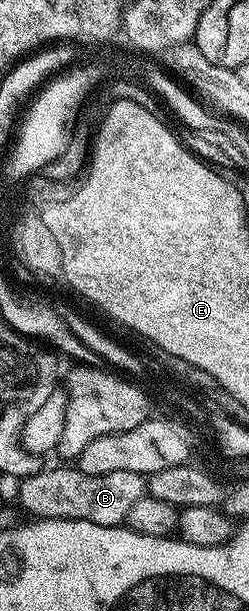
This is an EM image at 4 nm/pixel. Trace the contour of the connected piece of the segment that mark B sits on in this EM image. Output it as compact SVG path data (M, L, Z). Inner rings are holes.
M57 466L54 470L42 468L37 475L20 479L17 498L29 516L34 519L87 520L91 524L117 528L128 519L131 508L135 508L138 500L146 497L147 478L144 474L111 472L103 476L91 476L69 466Z

